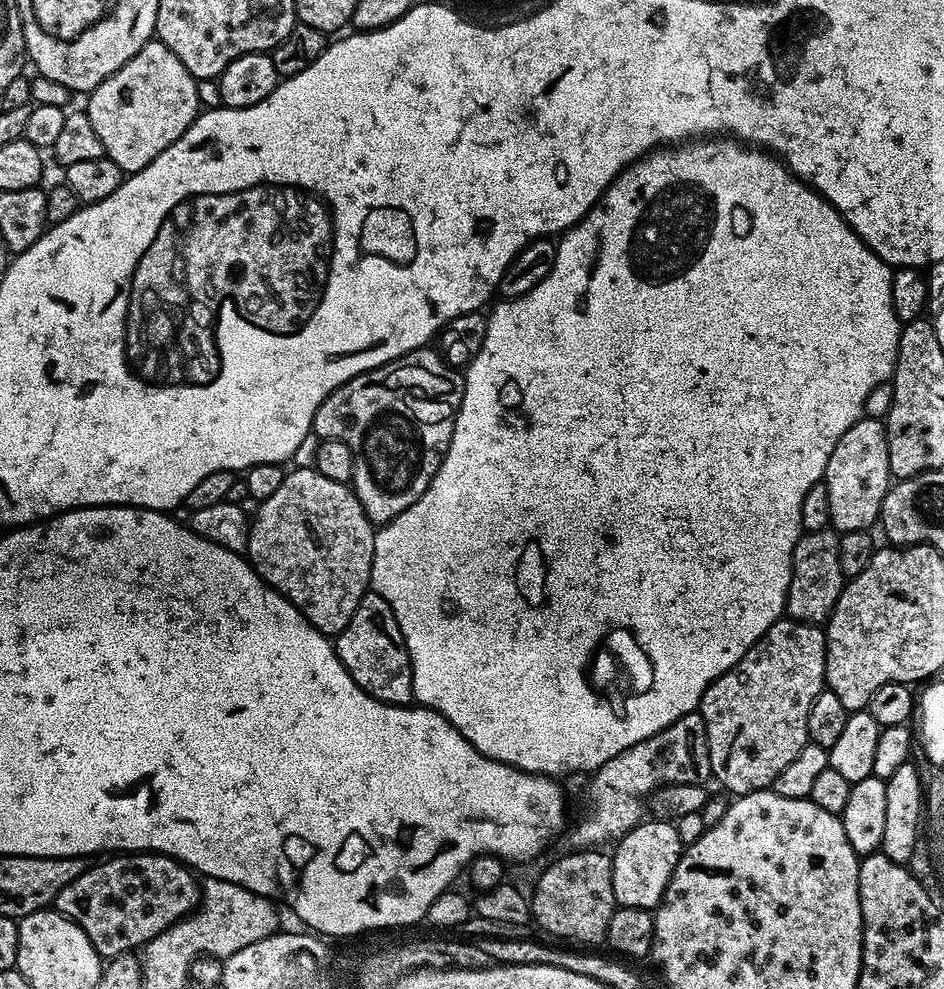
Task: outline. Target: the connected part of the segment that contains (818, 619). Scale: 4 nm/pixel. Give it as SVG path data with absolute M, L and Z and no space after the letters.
M831 527L817 532L804 532L792 551L792 577L788 587L786 612L791 619L807 624L823 625L832 615L844 588L846 578L838 566L839 535Z

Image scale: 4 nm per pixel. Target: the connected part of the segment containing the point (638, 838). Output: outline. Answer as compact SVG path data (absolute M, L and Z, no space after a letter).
M648 818L637 823L636 828L627 832L611 853L612 881L617 905L621 908L657 908L685 847L678 838L678 830L673 821Z

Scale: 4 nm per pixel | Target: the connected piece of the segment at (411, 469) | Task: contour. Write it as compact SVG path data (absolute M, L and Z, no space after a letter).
M425 346L416 348L405 356L399 356L397 360L391 360L383 368L375 368L354 377L353 380L348 380L344 383L344 390L338 390L338 394L331 392L322 402L322 406L318 406L312 426L313 433L322 438L322 414L344 414L338 412L338 406L340 400L346 400L348 396L348 440L345 444L352 451L354 458L350 484L356 497L362 502L366 514L372 519L373 525L388 524L394 518L398 518L402 510L414 506L414 502L422 498L422 494L436 477L436 472L450 446L456 412L460 408L463 393L463 375L451 364L444 363L439 351Z

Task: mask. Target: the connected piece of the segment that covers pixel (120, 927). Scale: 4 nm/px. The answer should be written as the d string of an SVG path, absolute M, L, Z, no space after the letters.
M116 854L96 863L78 874L78 878L70 882L70 886L63 888L54 908L84 931L101 958L116 957L143 949L155 936L162 934L167 928L173 928L185 916L191 916L199 905L201 881L194 875L193 869L173 857L163 854Z

